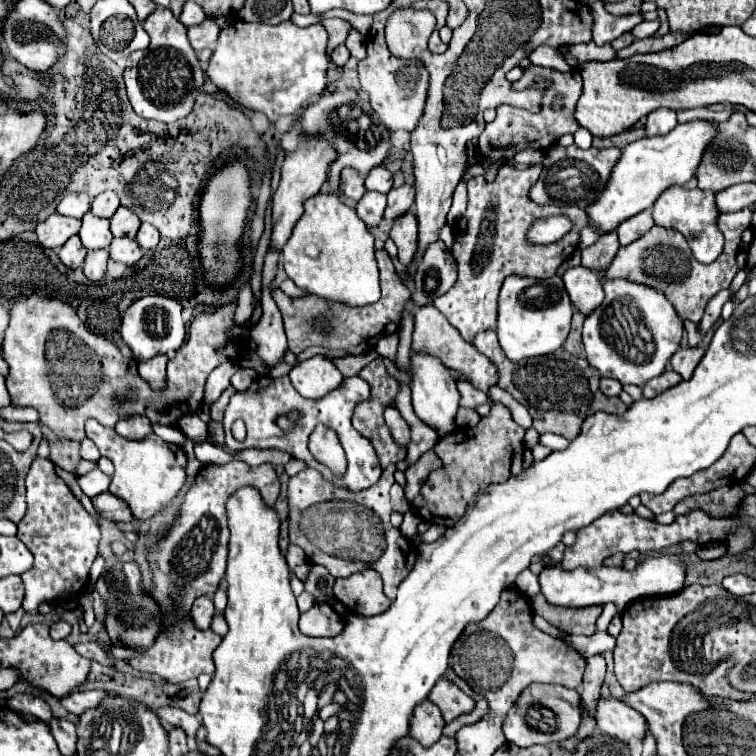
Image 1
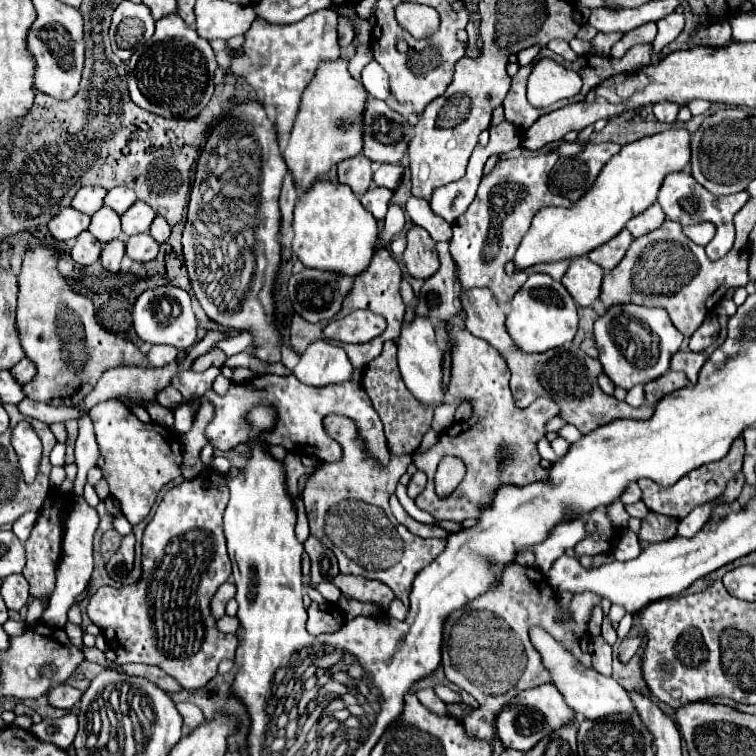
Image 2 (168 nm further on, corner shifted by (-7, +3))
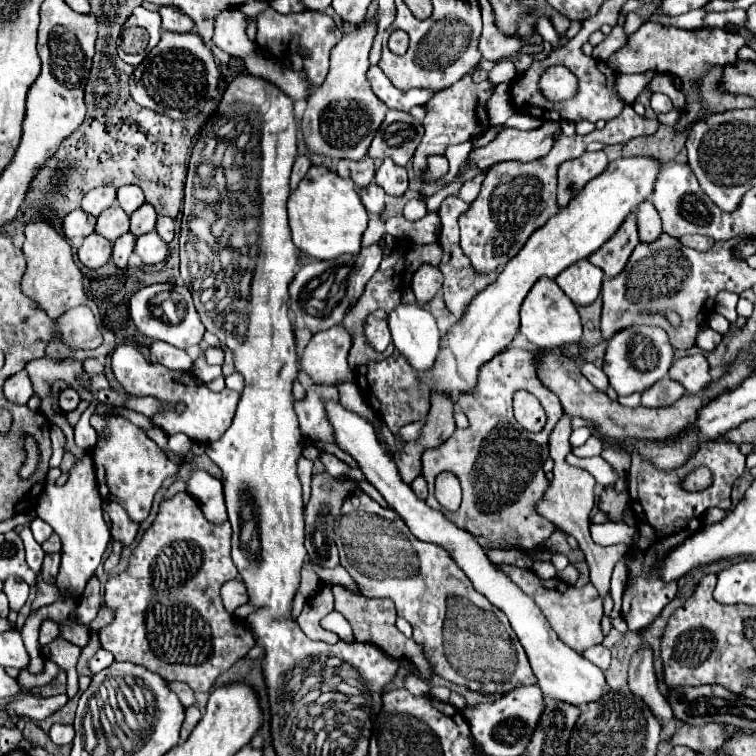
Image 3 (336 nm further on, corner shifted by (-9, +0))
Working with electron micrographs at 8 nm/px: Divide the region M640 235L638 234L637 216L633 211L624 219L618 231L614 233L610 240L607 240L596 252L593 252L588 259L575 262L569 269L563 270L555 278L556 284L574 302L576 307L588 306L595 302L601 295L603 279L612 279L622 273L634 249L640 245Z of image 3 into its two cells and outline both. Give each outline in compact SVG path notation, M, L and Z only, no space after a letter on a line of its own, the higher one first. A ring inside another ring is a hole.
M633 211L624 219L610 240L607 240L596 252L593 252L587 260L601 268L605 279L612 279L622 273L631 254L640 243L637 216Z
M587 259L575 262L555 278L556 284L576 307L588 306L601 295L604 272Z

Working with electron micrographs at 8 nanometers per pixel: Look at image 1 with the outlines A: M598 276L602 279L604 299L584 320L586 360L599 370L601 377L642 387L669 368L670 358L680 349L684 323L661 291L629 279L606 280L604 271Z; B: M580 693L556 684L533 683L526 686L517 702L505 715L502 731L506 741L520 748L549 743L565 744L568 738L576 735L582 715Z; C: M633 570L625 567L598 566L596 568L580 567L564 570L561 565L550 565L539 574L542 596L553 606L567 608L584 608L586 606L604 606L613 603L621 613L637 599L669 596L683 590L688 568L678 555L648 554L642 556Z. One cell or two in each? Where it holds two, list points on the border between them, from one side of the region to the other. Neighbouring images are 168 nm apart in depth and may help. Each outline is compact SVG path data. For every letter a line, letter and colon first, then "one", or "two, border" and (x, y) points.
A: one
B: one
C: one

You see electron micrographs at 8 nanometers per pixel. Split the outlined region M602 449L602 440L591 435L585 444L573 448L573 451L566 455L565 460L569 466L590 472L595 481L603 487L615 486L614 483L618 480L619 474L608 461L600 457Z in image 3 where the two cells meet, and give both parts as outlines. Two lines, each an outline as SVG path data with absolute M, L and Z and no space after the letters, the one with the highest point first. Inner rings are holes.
M590 436L586 440L585 444L582 444L580 447L573 448L573 453L575 456L582 458L590 458L593 456L600 456L603 451L603 442L601 439L596 439L595 436Z
M570 451L565 458L569 466L574 466L590 472L594 476L595 481L603 487L615 486L619 474L614 470L611 464L600 456L590 458L582 458L575 456L573 451Z

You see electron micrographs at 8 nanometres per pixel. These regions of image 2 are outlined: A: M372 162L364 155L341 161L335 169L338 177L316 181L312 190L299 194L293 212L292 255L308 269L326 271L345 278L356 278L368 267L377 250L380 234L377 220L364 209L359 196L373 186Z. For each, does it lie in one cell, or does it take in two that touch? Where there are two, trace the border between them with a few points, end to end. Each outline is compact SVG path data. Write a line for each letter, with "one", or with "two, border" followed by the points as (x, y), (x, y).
A: two, border (334, 180), (346, 185), (358, 196)

